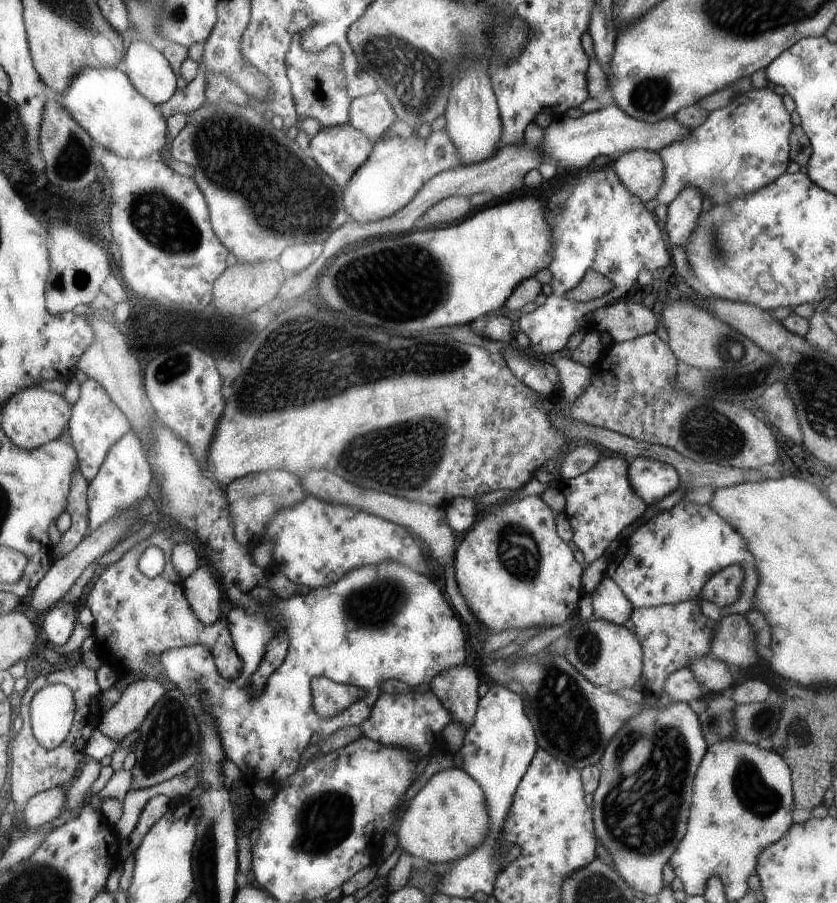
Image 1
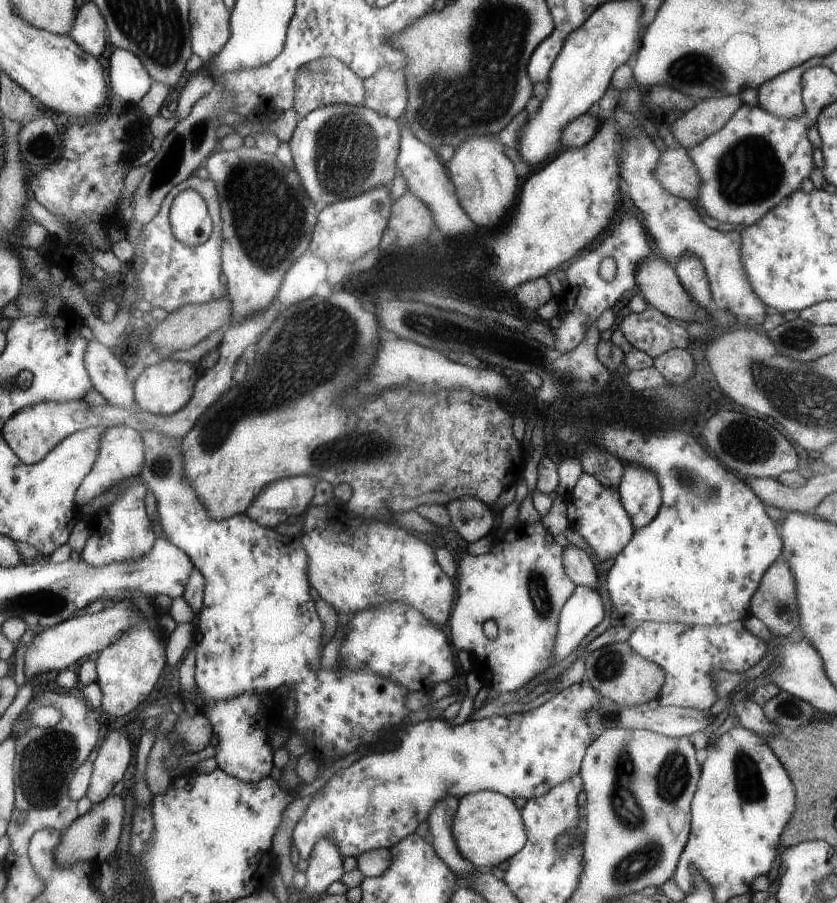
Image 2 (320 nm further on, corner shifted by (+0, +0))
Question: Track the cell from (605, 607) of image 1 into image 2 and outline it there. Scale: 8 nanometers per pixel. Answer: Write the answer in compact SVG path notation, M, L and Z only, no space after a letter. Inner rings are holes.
M572 543L564 548L564 567L574 583L597 589L597 573L591 557Z

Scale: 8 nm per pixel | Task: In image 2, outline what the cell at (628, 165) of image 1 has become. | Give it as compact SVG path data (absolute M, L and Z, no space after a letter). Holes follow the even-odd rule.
M681 146L676 149L666 149L660 154L655 174L661 186L669 191L669 194L688 201L699 194L699 171L689 158L688 151Z

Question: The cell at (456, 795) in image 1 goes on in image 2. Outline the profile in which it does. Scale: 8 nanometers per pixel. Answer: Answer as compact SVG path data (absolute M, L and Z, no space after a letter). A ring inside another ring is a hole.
M477 791L458 800L452 816L451 834L460 857L466 858L479 870L488 870L505 858L519 853L527 840L527 831L520 810L504 794L493 791Z

